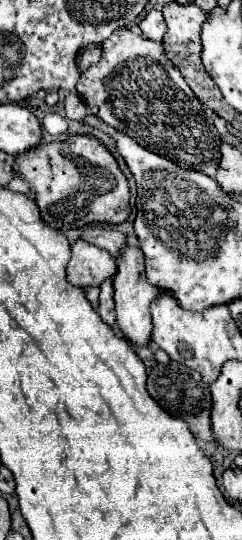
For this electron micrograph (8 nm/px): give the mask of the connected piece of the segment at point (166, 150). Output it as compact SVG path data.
M123 26L123 28L117 28L107 40L103 40L101 48L103 48L101 60L89 66L81 74L79 84L77 84L77 92L87 104L89 112L99 116L105 124L113 126L115 130L127 134L129 138L133 138L137 144L145 146L147 150L163 158L169 158L181 168L191 168L213 178L215 168L219 164L219 134L215 130L213 118L205 116L203 104L191 92L181 72L165 56L163 44L155 40L147 40L145 36Z

